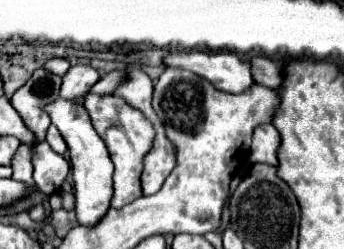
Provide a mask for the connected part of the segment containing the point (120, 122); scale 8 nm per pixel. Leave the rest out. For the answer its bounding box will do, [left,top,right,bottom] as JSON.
[84,95,154,209]

